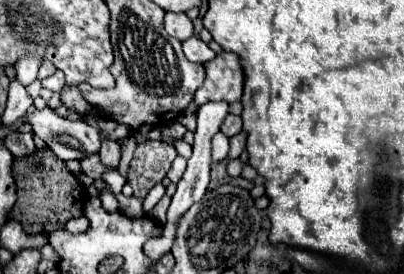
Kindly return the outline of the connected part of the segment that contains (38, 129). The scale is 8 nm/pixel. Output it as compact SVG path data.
M34 105L24 113L24 123L32 127L32 133L40 137L60 159L80 159L100 151L98 129L84 121L70 121L50 107L36 109Z

